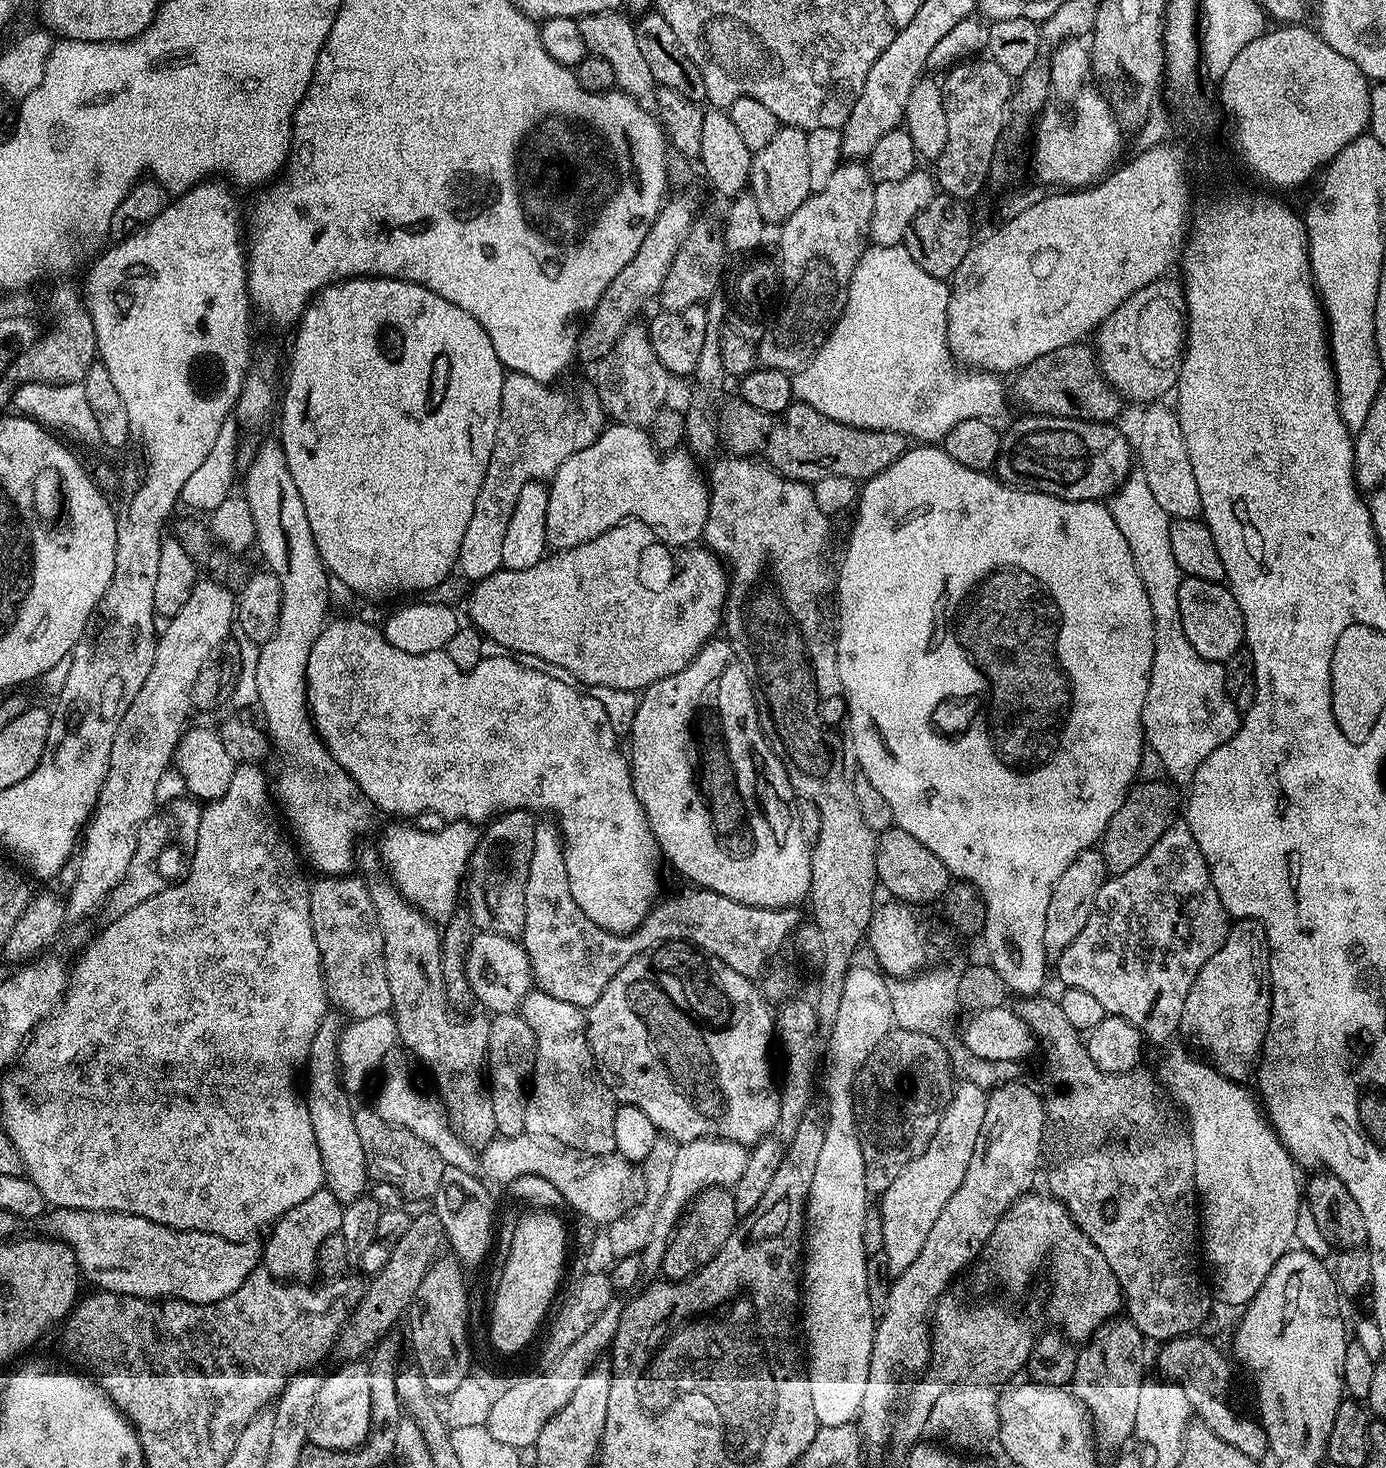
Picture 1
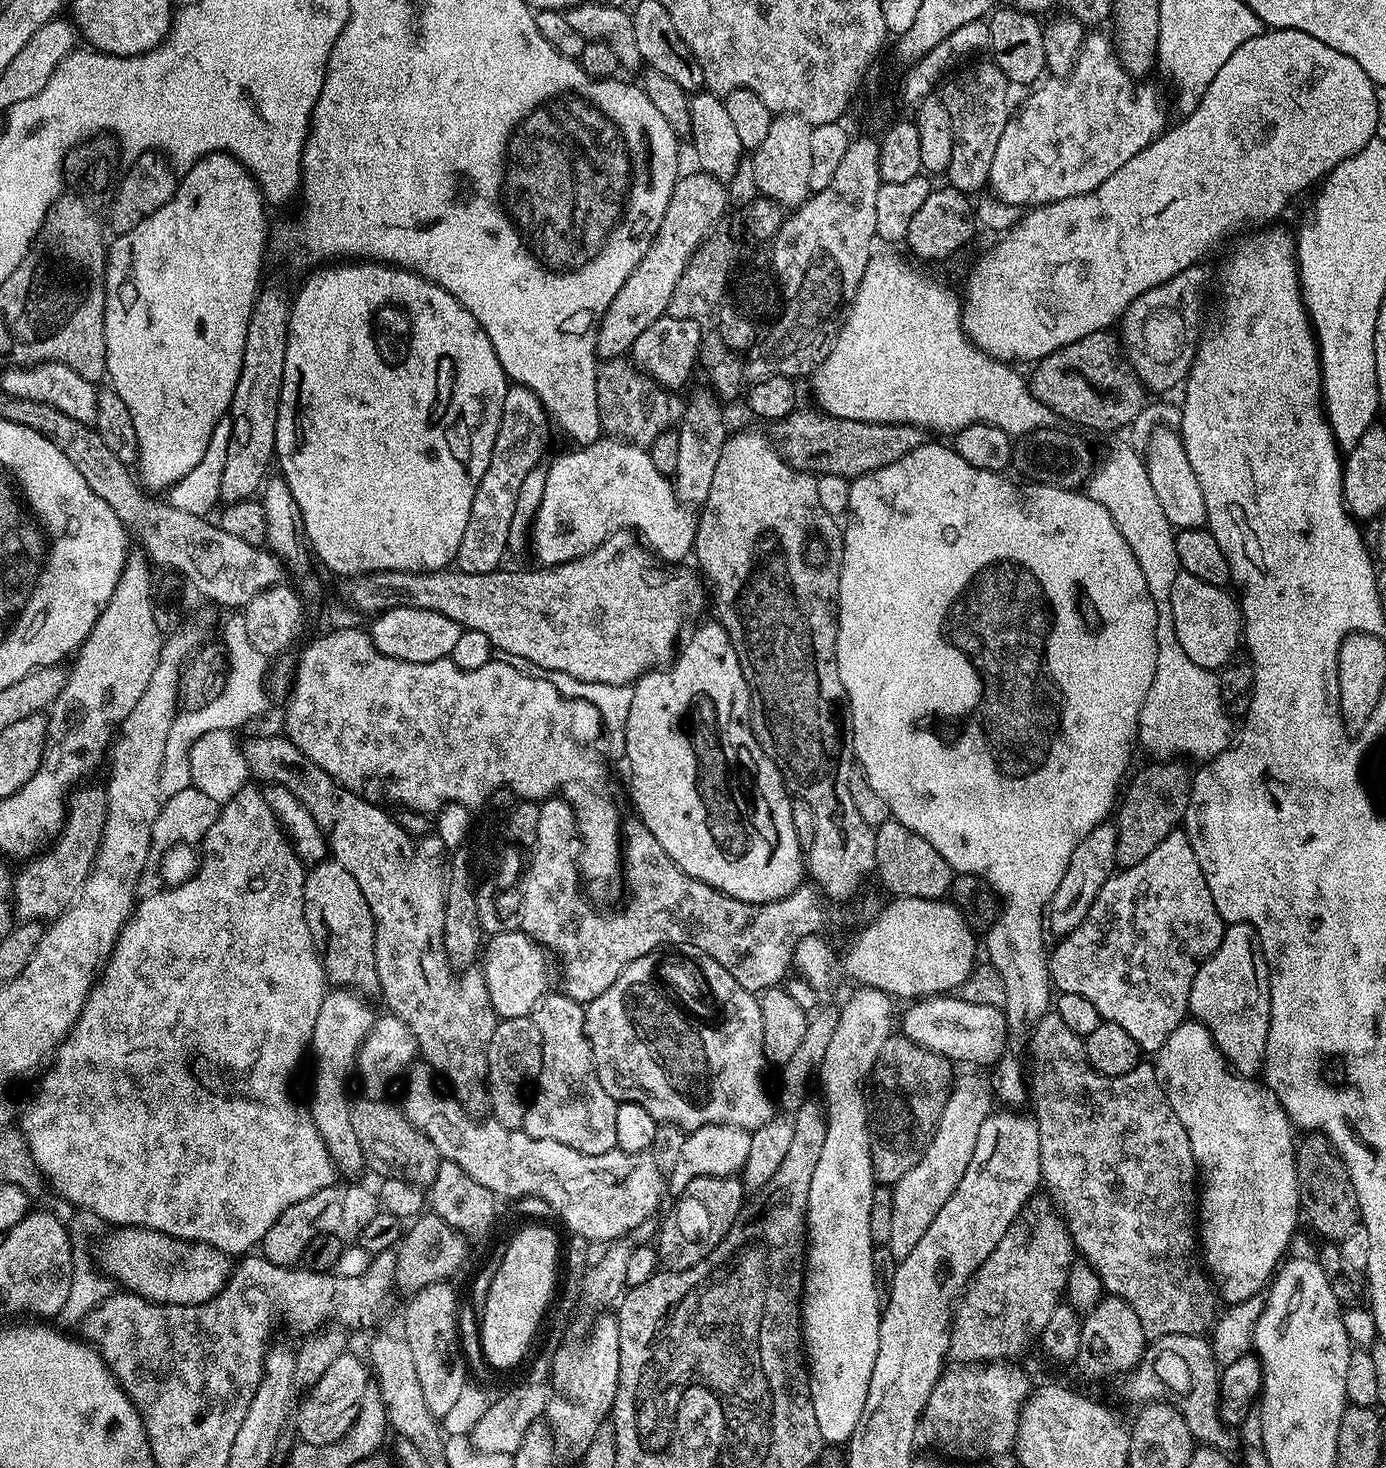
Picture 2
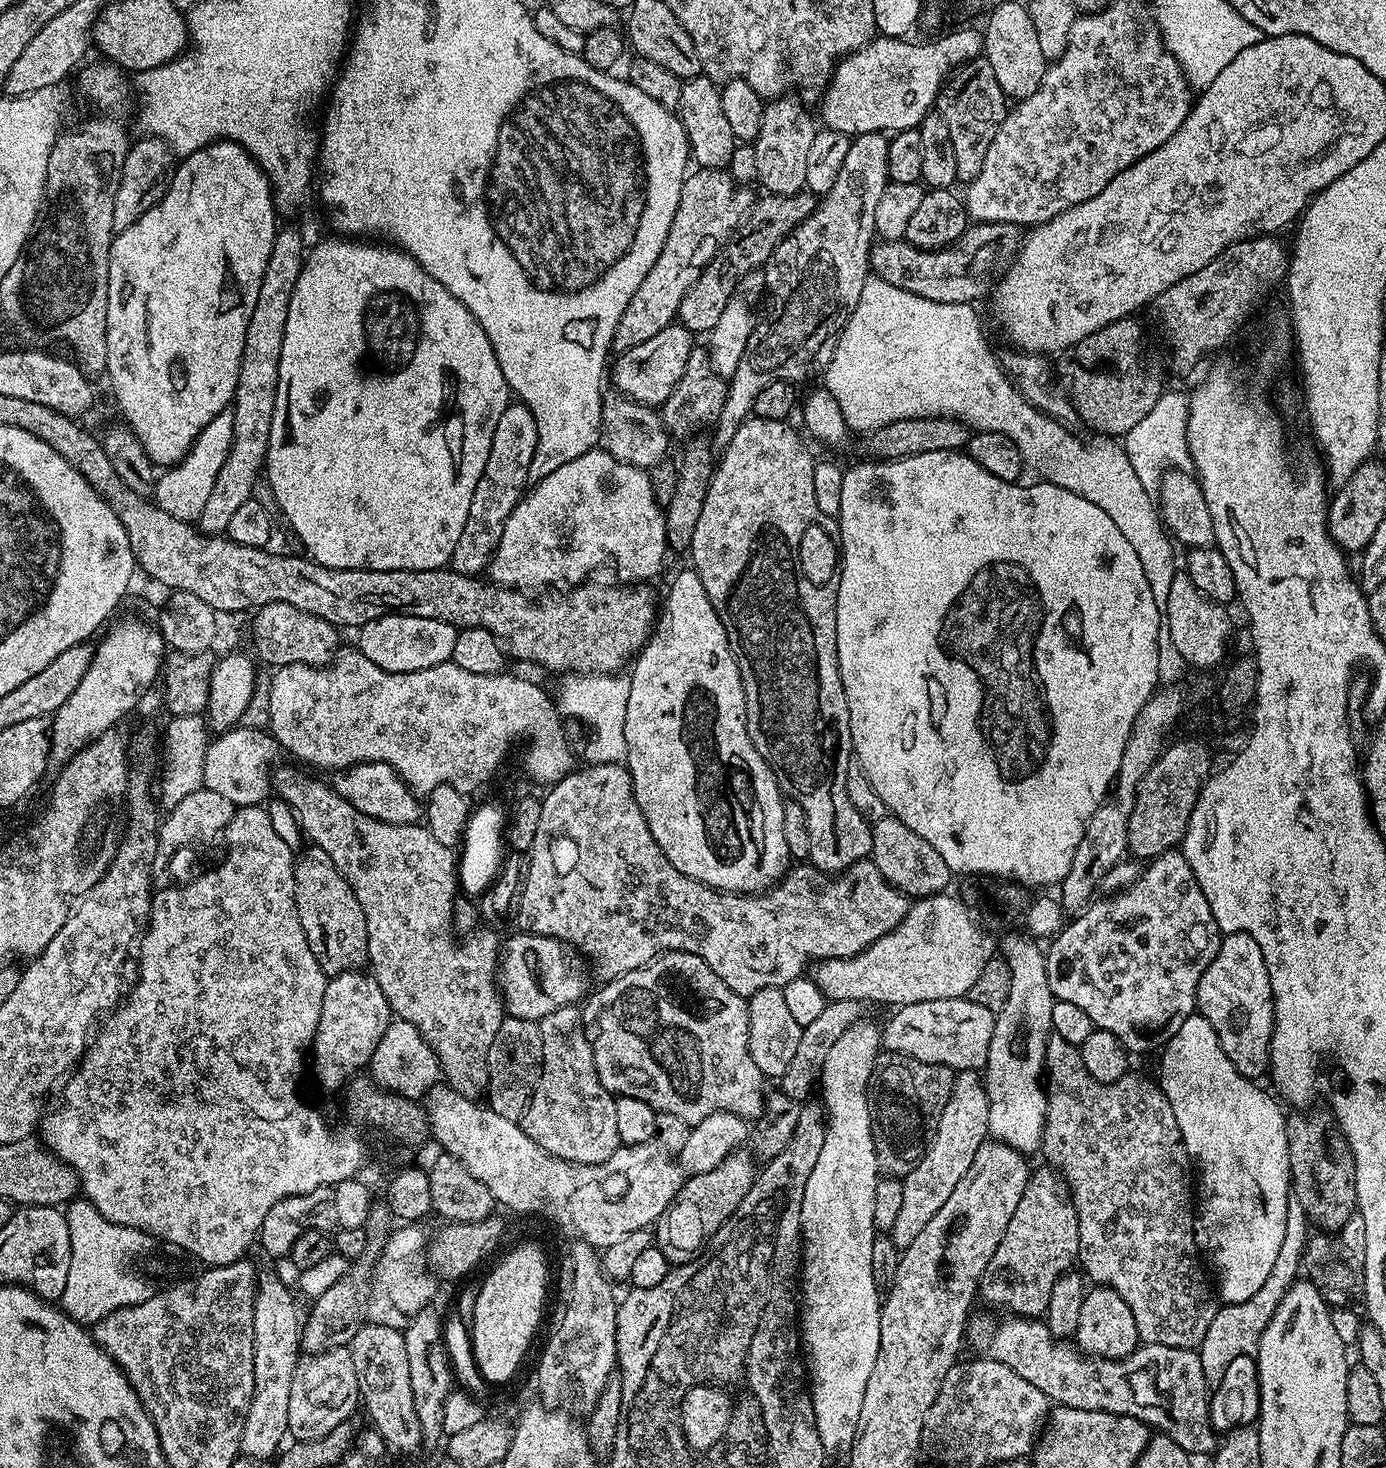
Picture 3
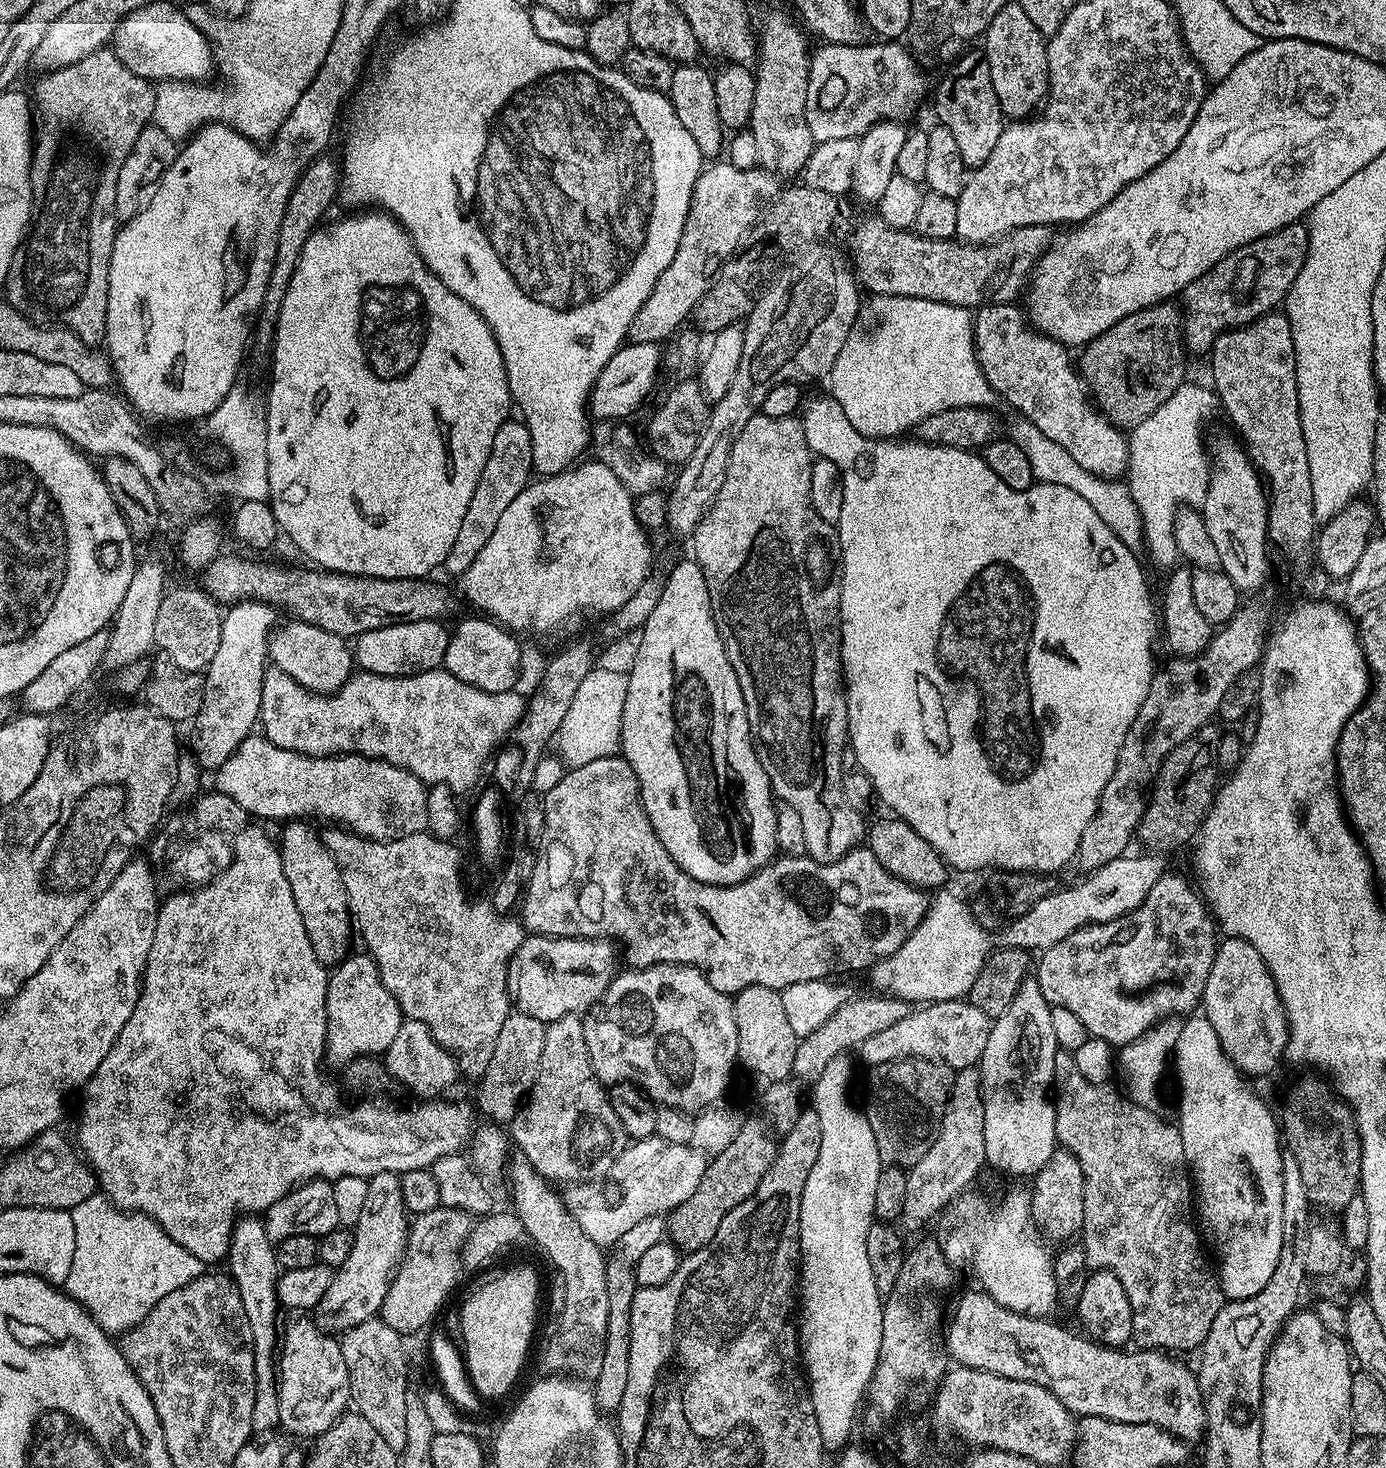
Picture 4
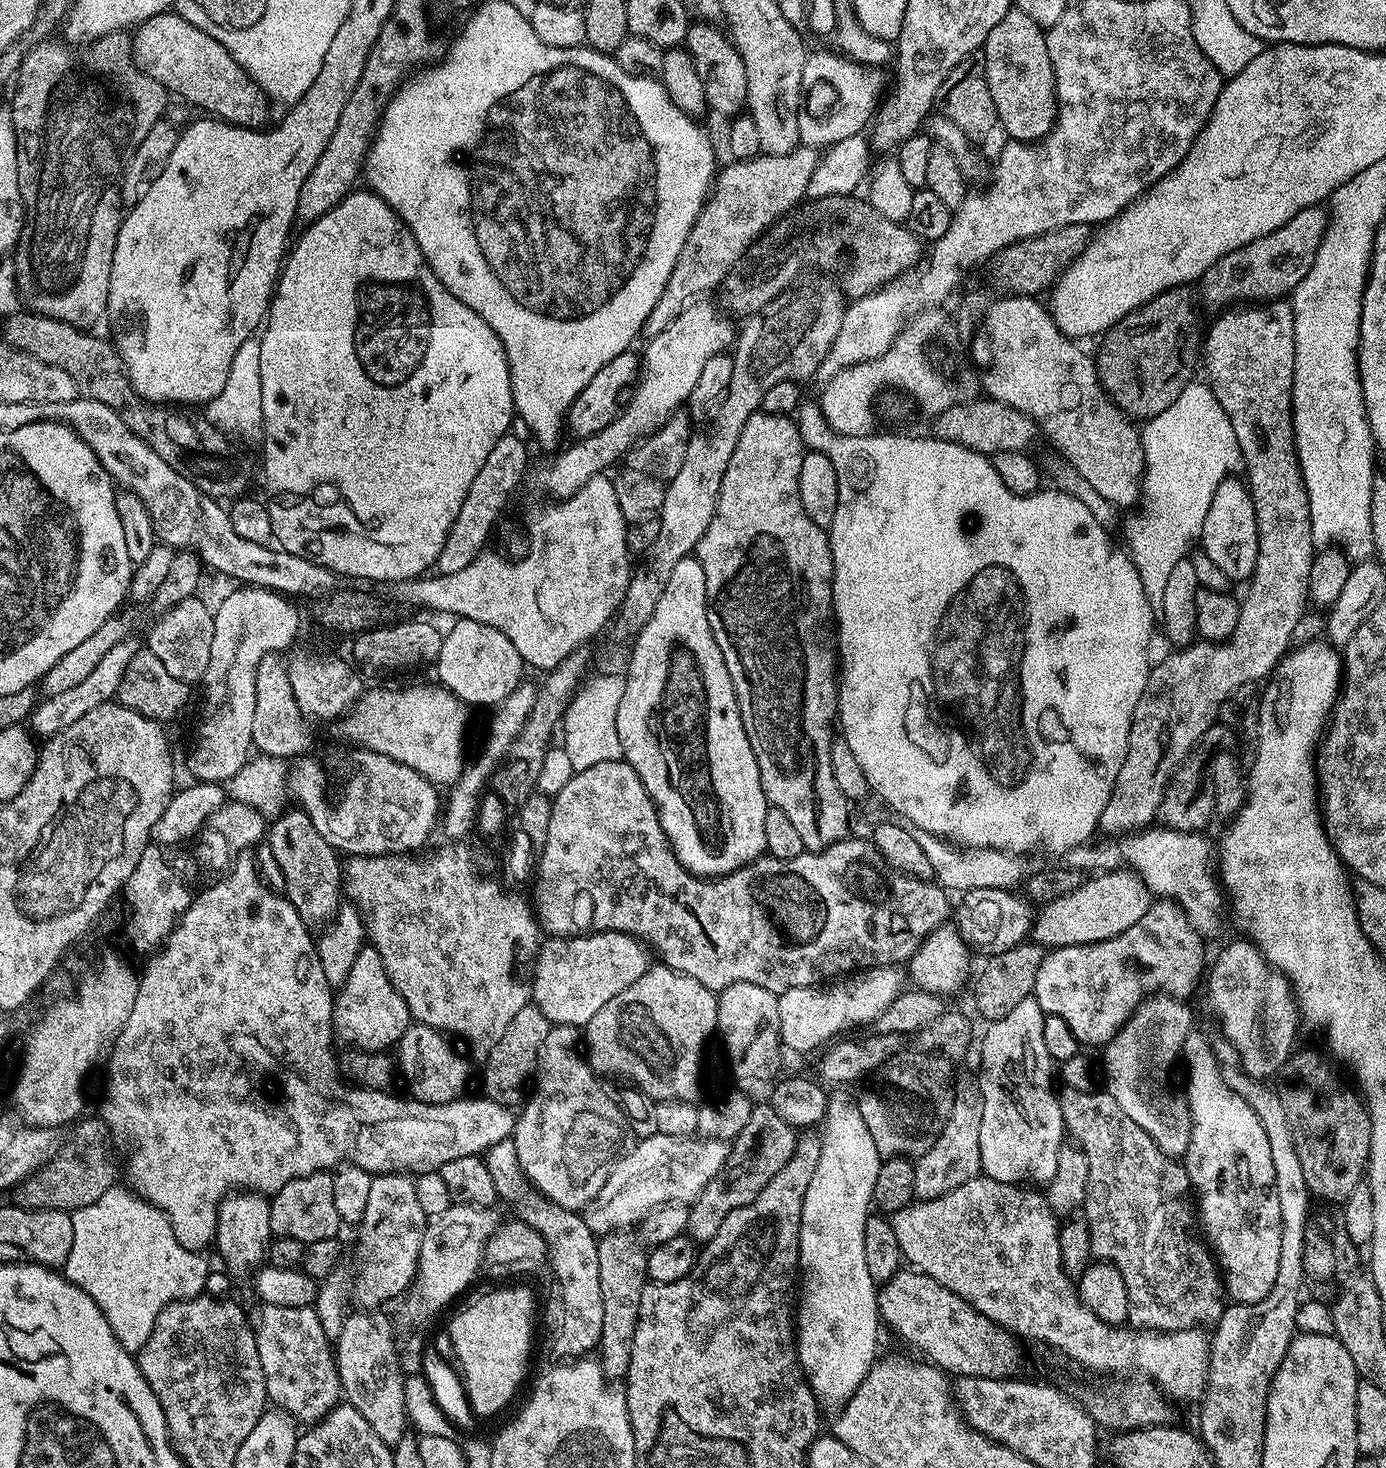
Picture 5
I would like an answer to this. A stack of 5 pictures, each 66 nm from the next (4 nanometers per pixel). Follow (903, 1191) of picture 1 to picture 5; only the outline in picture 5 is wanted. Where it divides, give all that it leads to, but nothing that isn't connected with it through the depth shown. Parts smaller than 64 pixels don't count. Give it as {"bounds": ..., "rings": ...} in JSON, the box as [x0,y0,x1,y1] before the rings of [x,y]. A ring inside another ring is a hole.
{"bounds":[914,1076,982,1200],"rings":[[[964,1076],[955,1081],[956,1093],[954,1106],[950,1106],[950,1118],[946,1126],[942,1126],[942,1134],[915,1161],[914,1197],[916,1200],[933,1200],[934,1198],[970,1182],[981,1175],[980,1151],[978,1150],[978,1130],[982,1130],[982,1102],[977,1081]]]}

